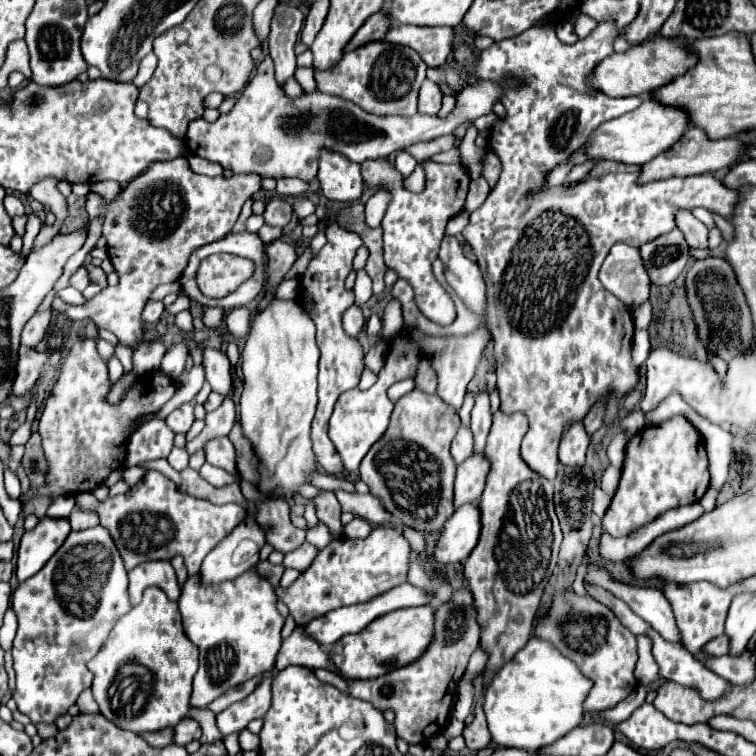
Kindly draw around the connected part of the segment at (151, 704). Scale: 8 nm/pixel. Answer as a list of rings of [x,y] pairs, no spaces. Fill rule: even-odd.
[[[147,588],[143,592],[143,600],[131,612],[121,616],[121,620],[117,620],[115,628],[109,632],[109,638],[101,646],[99,654],[89,662],[89,670],[95,674],[91,690],[95,694],[95,700],[99,702],[101,714],[119,728],[137,734],[173,728],[179,720],[185,718],[189,710],[191,682],[197,672],[197,664],[199,664],[199,650],[183,632],[177,602],[169,600],[161,588]],[[127,662],[135,662],[145,668],[127,668],[121,674],[121,666]]]

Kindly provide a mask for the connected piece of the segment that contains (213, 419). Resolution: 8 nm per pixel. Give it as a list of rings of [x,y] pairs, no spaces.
[[[225,398],[223,404],[215,410],[215,412],[209,412],[207,418],[205,418],[205,428],[203,432],[187,442],[187,452],[189,454],[195,454],[197,450],[203,450],[205,444],[213,438],[221,438],[221,436],[227,436],[233,428],[233,418],[235,418],[235,408],[233,408],[233,400],[231,398]]]

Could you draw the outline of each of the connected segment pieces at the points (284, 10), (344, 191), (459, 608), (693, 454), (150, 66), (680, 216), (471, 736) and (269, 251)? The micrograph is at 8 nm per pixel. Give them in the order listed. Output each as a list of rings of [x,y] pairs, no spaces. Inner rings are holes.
[[[279,2],[271,20],[269,32],[269,54],[275,62],[275,78],[283,86],[287,78],[295,74],[295,52],[293,46],[299,40],[303,26],[303,12],[293,2]]]
[[[323,150],[319,160],[319,182],[325,198],[335,202],[355,202],[363,196],[359,164],[349,162],[337,152]]]
[[[469,588],[453,592],[451,600],[435,610],[433,644],[413,664],[397,668],[373,680],[349,680],[353,698],[371,702],[377,710],[391,708],[395,712],[395,730],[407,744],[423,744],[433,738],[447,722],[457,682],[461,680],[471,654],[479,646],[481,624],[477,622],[477,608]]]
[[[675,416],[659,426],[641,428],[625,446],[625,462],[617,494],[603,516],[605,530],[613,536],[627,536],[635,528],[649,524],[669,508],[697,502],[709,488],[709,468],[703,436],[693,424]]]
[[[149,52],[139,64],[137,76],[135,76],[133,84],[135,84],[137,88],[141,88],[143,84],[147,84],[149,78],[153,76],[153,72],[155,72],[155,66],[157,66],[157,56],[155,56],[153,52]]]
[[[679,210],[677,212],[677,226],[685,234],[685,240],[691,248],[707,248],[707,226],[699,222],[689,210]]]
[[[481,698],[477,700],[477,706],[475,706],[475,718],[473,718],[473,722],[469,724],[469,726],[465,726],[465,730],[463,730],[463,738],[465,738],[465,744],[467,744],[467,748],[469,750],[473,750],[473,752],[477,752],[477,750],[481,750],[481,748],[485,748],[485,746],[489,746],[491,744],[491,740],[489,740],[489,730],[487,730],[487,724],[485,724],[485,716],[483,716],[483,710],[481,710]]]
[[[275,240],[265,246],[265,254],[267,254],[267,292],[271,292],[293,266],[297,252],[291,244]]]

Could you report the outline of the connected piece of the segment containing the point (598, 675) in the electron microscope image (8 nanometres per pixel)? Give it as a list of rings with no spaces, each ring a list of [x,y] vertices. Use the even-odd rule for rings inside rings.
[[[575,592],[555,594],[553,608],[537,622],[535,636],[551,642],[565,658],[577,664],[583,676],[593,680],[589,698],[585,698],[585,712],[613,708],[637,688],[637,680],[633,676],[637,664],[637,640],[617,620],[617,616],[597,600],[587,600],[587,596],[579,598]]]

